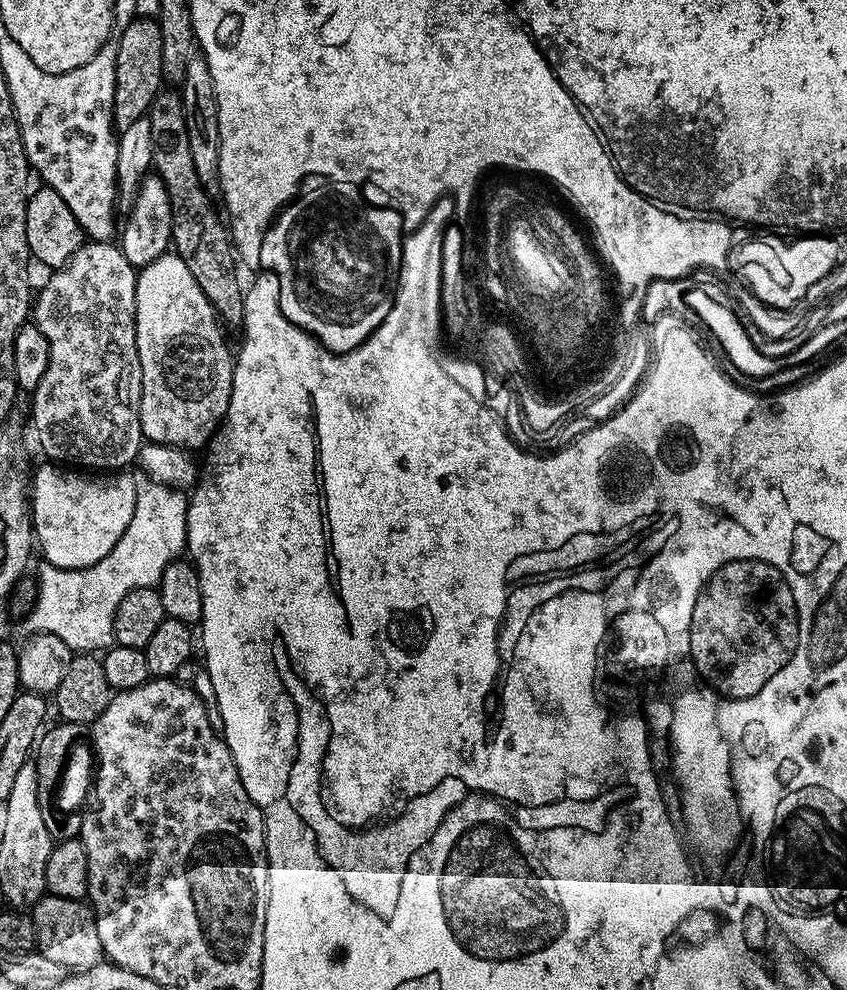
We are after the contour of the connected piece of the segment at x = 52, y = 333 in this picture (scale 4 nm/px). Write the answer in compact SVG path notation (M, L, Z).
M92 240L81 244L80 248L60 268L51 273L34 296L34 323L42 334L46 334L46 342L50 342L50 366L46 366L46 374L42 374L42 382L38 382L35 392L31 393L32 424L36 427L36 436L40 439L40 448L49 461L61 466L71 466L76 470L124 470L128 463L139 457L142 447L142 435L139 422L140 404L140 364L138 346L135 336L135 284L137 269L126 262L126 254L115 243L107 240Z

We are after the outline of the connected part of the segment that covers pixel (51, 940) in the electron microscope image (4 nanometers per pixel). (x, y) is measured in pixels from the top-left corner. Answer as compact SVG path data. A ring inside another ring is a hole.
M45 894L31 905L30 915L32 917L32 929L36 931L36 948L46 954L46 958L58 962L58 966L66 966L69 970L83 970L93 968L95 964L101 963L105 959L102 950L102 938L98 938L98 926L96 925L96 915L92 912L92 905L84 900L71 900Z

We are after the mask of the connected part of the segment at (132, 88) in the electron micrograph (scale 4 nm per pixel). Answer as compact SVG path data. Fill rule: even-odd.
M137 18L123 25L120 40L116 46L116 89L114 90L114 106L112 119L115 127L122 130L130 126L130 122L145 119L148 109L152 107L154 98L162 90L165 83L162 70L162 30L159 19L143 20Z

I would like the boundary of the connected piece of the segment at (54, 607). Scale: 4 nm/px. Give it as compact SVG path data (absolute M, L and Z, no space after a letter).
M149 478L141 479L136 486L134 518L130 518L126 534L118 538L118 546L114 546L102 562L94 562L94 566L85 568L56 568L47 562L41 563L40 589L36 592L36 605L28 616L31 631L66 642L66 646L76 654L96 654L107 649L113 643L112 627L118 602L122 602L130 590L156 588L163 571L181 555L179 552L185 551L188 542L188 502L189 497L183 491Z

